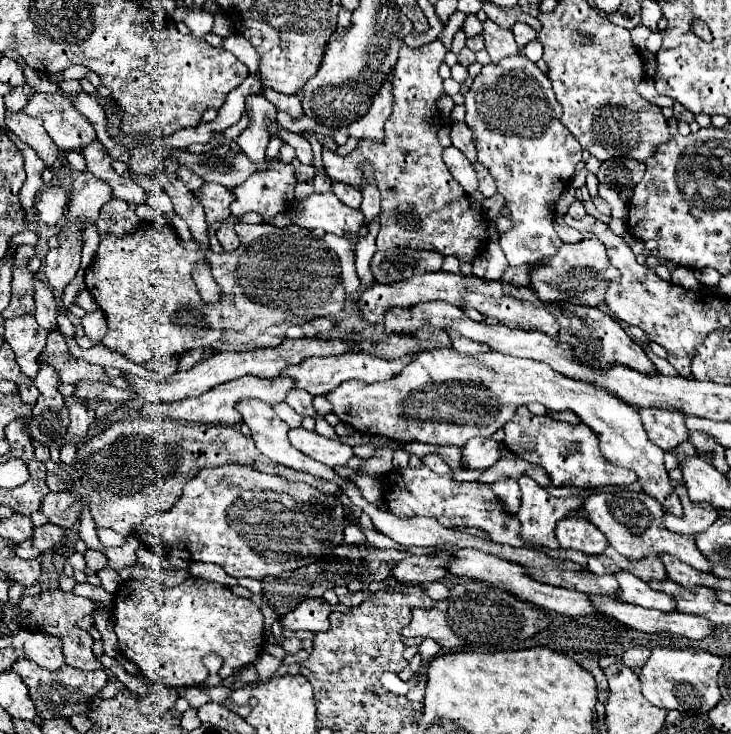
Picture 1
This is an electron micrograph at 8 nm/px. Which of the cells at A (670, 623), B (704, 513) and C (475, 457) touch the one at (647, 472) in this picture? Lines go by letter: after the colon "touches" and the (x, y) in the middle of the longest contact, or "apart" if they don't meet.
A: apart
B: touches (681, 504)
C: touches (473, 437)

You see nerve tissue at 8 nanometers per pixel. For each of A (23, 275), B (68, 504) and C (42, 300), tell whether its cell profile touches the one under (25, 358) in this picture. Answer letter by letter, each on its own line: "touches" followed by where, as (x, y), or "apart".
A: touches (19, 315)
B: apart
C: touches (39, 324)

